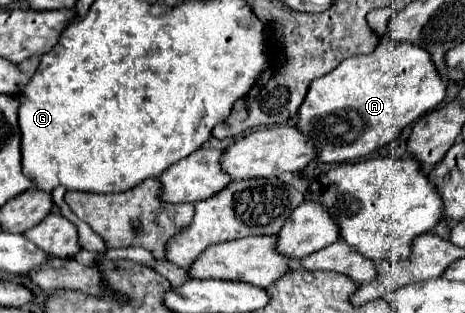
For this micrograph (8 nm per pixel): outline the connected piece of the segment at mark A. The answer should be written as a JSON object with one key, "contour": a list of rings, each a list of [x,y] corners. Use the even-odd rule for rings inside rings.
{"contour":[[[382,37],[370,55],[344,59],[334,71],[312,81],[300,107],[298,127],[314,137],[318,161],[360,159],[396,139],[412,121],[436,109],[446,95],[446,85],[448,81],[440,77],[424,47],[390,43],[390,39]]]}

